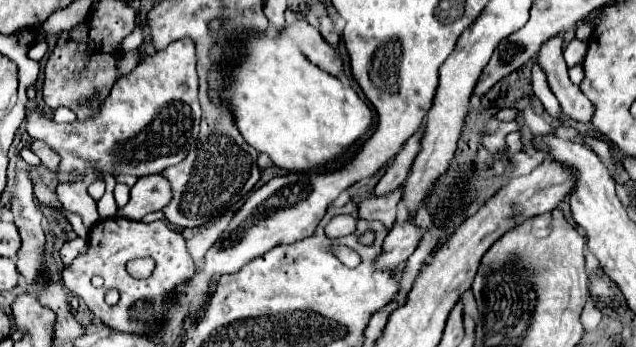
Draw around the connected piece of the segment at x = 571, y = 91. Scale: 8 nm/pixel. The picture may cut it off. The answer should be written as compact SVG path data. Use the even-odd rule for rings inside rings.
M564 33L554 35L548 39L538 53L538 63L544 69L548 77L548 85L556 99L560 101L562 111L580 123L588 123L592 119L592 103L584 97L578 85L574 85L568 77L568 67L562 57L562 43L564 43Z

